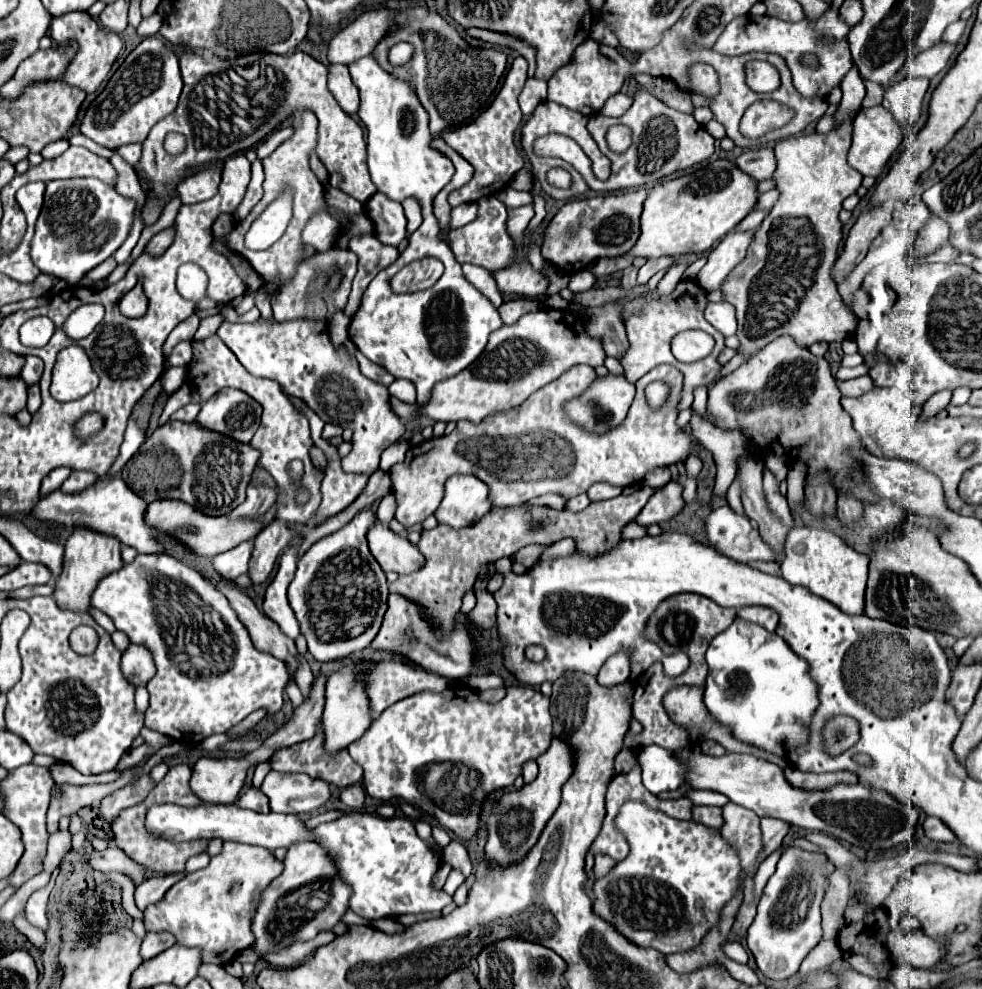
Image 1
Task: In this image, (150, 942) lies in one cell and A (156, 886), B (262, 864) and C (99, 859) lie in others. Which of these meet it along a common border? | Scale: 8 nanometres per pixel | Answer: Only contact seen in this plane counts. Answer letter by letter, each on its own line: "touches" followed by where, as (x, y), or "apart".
A: apart
B: touches (163, 932)
C: apart

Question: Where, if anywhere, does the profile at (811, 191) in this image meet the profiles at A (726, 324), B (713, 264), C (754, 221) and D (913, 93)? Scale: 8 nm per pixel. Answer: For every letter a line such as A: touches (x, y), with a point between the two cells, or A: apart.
A: touches (735, 315)
B: touches (742, 260)
C: touches (762, 220)
D: apart

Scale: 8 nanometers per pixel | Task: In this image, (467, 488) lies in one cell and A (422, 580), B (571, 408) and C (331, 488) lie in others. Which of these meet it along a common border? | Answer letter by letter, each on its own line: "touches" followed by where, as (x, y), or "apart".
A: touches (465, 526)
B: apart
C: apart

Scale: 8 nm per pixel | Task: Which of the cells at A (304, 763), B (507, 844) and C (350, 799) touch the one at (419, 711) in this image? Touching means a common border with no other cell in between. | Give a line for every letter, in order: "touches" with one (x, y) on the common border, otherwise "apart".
A: touches (357, 763)
B: touches (546, 749)
C: touches (363, 788)

